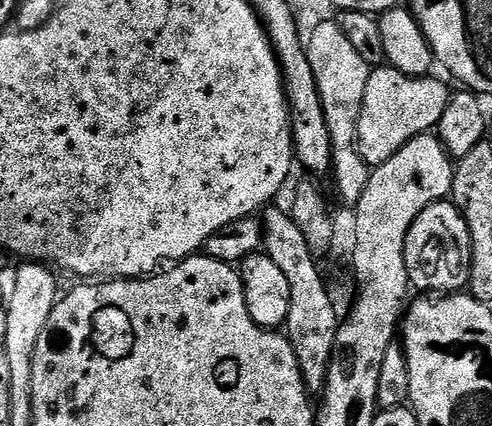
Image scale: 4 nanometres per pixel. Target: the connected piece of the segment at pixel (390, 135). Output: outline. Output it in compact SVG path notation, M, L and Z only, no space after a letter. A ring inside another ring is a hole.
M387 65L369 70L356 130L356 148L367 167L382 166L412 139L439 128L442 113L448 108L450 90L432 78L413 77Z

